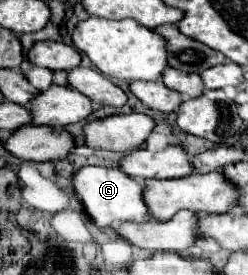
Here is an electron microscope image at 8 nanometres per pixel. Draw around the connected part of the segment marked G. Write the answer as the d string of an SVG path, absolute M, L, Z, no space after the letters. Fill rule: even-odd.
M81 167L73 175L73 191L75 197L85 207L85 213L93 219L97 227L115 227L115 223L123 221L147 221L147 207L143 205L141 185L123 175L121 169L107 169L107 167Z

